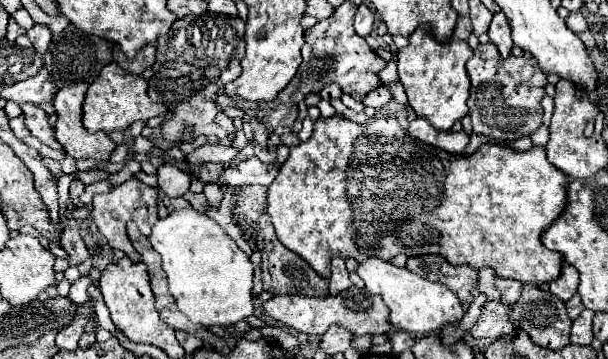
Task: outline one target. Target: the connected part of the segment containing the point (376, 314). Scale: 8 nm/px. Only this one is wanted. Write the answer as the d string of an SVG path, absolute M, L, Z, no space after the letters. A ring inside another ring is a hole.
M350 287L348 291L342 291L342 295L328 295L328 297L298 297L298 295L274 295L270 301L264 303L264 311L284 323L286 327L292 327L300 333L308 335L322 335L330 325L340 325L352 335L376 335L376 333L388 333L392 325L388 323L388 307L382 303L382 297L372 297L364 289Z

